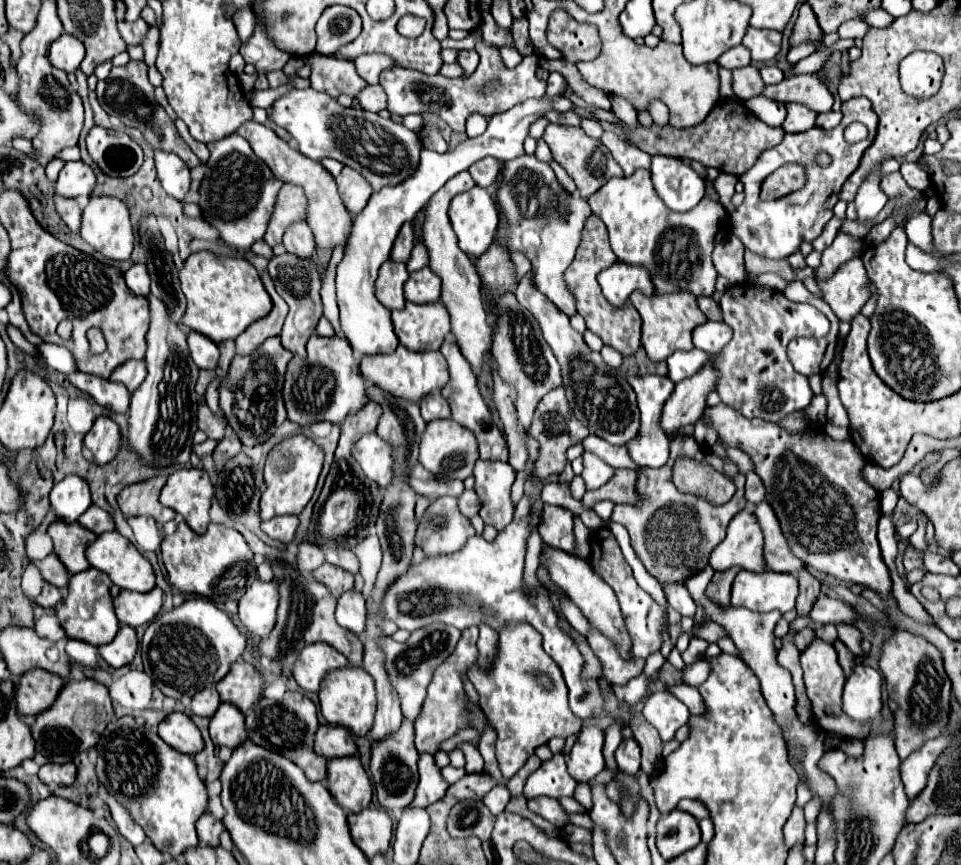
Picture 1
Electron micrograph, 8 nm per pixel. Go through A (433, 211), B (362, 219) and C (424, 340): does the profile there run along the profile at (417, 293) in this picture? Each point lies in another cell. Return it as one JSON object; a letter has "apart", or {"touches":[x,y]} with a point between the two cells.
{"A":{"touches":[440,278]},"B":"apart","C":{"touches":[423,302]}}

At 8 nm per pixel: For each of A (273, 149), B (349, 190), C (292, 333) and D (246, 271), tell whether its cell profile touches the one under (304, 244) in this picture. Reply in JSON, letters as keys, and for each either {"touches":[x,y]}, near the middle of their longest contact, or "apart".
{"A":{"touches":[311,233]},"B":"apart","C":{"touches":[299,255]},"D":"apart"}

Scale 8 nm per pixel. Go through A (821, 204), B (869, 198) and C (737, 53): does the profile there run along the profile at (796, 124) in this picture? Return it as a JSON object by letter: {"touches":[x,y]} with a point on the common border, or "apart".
{"A":{"touches":[800,131]},"B":"apart","C":"apart"}

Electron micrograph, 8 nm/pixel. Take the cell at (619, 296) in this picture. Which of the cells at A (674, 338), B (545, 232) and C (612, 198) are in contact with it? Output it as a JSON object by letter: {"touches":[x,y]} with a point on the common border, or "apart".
{"A":{"touches":[639,291]},"B":"apart","C":{"touches":[641,267]}}

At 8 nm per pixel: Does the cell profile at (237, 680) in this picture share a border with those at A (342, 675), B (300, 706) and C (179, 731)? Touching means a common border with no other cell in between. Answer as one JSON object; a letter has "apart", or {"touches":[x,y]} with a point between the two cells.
{"A":"apart","B":{"touches":[253,706]},"C":"apart"}

